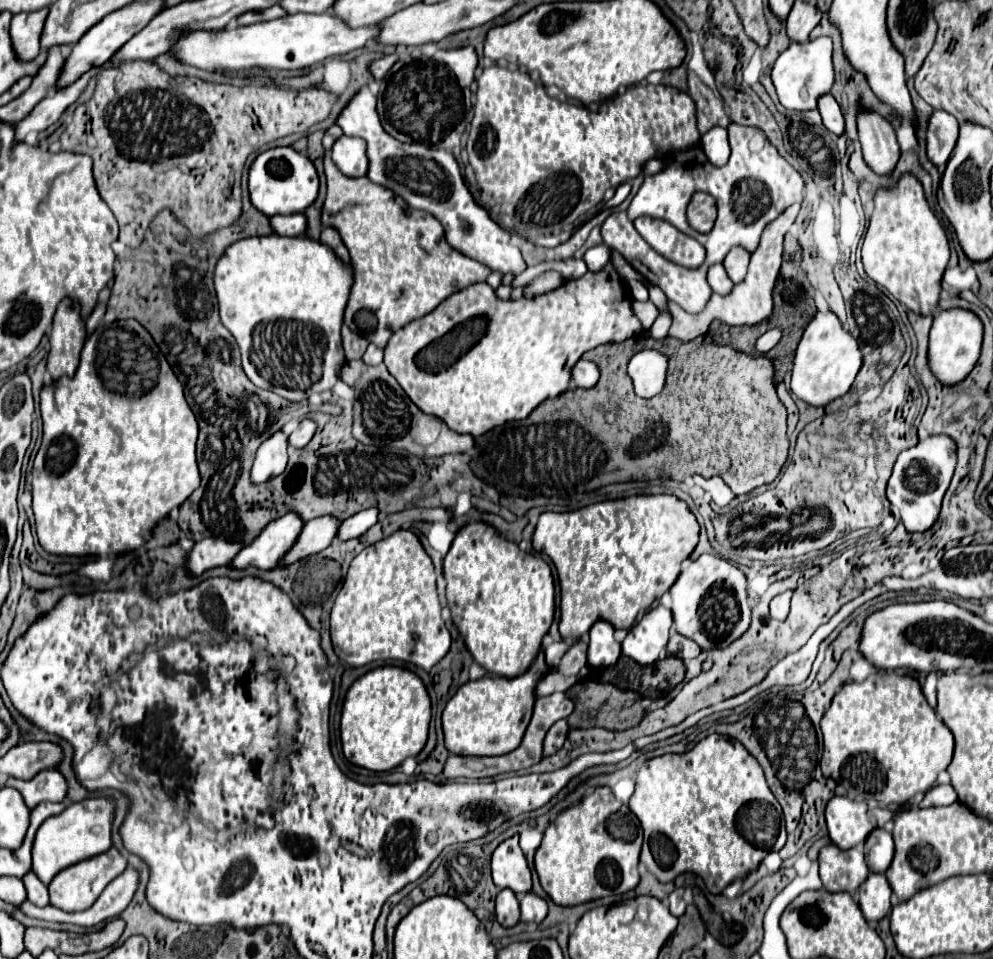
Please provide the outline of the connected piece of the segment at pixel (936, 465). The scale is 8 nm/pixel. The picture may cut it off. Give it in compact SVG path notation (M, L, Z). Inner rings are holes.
M931 436L907 450L903 450L895 464L891 478L887 482L887 500L899 510L901 522L909 532L925 532L931 528L939 516L941 498L949 488L953 470L957 464L955 442L949 436Z

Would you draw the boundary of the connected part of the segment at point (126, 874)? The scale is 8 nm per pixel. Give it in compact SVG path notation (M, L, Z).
M127 866L113 882L107 884L107 888L95 900L95 904L83 912L65 912L51 904L47 904L45 908L37 908L35 904L29 904L29 900L25 900L19 908L31 918L39 918L47 922L69 922L77 926L95 926L99 922L119 916L131 902L137 886L139 886L137 870L133 866Z

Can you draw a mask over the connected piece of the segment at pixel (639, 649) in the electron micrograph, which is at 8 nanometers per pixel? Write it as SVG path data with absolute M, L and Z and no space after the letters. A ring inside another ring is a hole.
M663 606L653 608L639 620L639 624L635 624L627 632L625 640L621 642L621 652L641 666L653 664L655 660L659 660L661 650L667 646L671 624L671 610Z

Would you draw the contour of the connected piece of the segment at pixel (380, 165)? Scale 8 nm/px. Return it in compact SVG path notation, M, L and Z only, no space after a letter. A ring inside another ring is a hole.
M363 86L349 100L349 104L339 112L335 124L343 130L345 136L341 136L333 144L331 158L345 176L359 178L367 174L371 182L397 192L397 196L407 200L411 208L433 214L441 222L445 230L445 240L449 242L449 246L461 252L463 256L469 256L485 264L487 268L491 268L491 272L517 276L527 268L521 256L521 250L511 244L509 232L505 232L499 224L495 224L489 218L487 210L475 204L471 192L467 190L461 178L459 164L453 158L453 154L445 150L427 148L423 144L403 144L393 136L389 136L379 122L377 98L369 92L367 86ZM351 136L359 136L359 138L351 138ZM361 138L367 142L369 160L365 154L365 142ZM367 166L369 166L369 172L367 172Z

